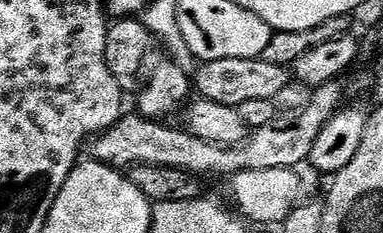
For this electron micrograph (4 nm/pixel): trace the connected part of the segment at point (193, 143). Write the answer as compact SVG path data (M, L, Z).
M332 80L312 89L308 93L309 101L302 106L298 116L285 116L282 120L281 117L274 118L267 126L252 129L243 142L231 146L203 142L203 138L195 138L195 134L181 126L168 128L168 123L160 120L149 120L140 114L125 114L115 122L115 126L93 137L87 152L92 159L109 168L128 170L137 164L167 166L202 178L228 178L243 170L297 170L302 167L300 164L308 161L311 146L315 146L315 138L319 138L323 126L327 126L327 122L331 122L331 118L346 103L343 85L341 80Z

